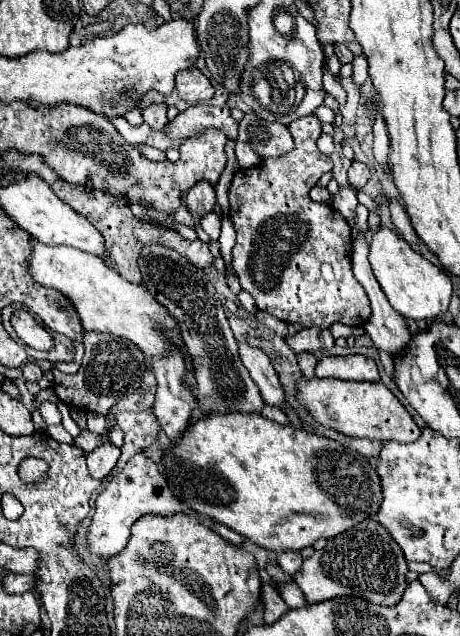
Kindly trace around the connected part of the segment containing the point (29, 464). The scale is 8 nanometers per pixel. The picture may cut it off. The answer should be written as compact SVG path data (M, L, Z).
M25 459L19 467L19 475L29 483L45 479L45 471L47 471L47 465L39 459Z

